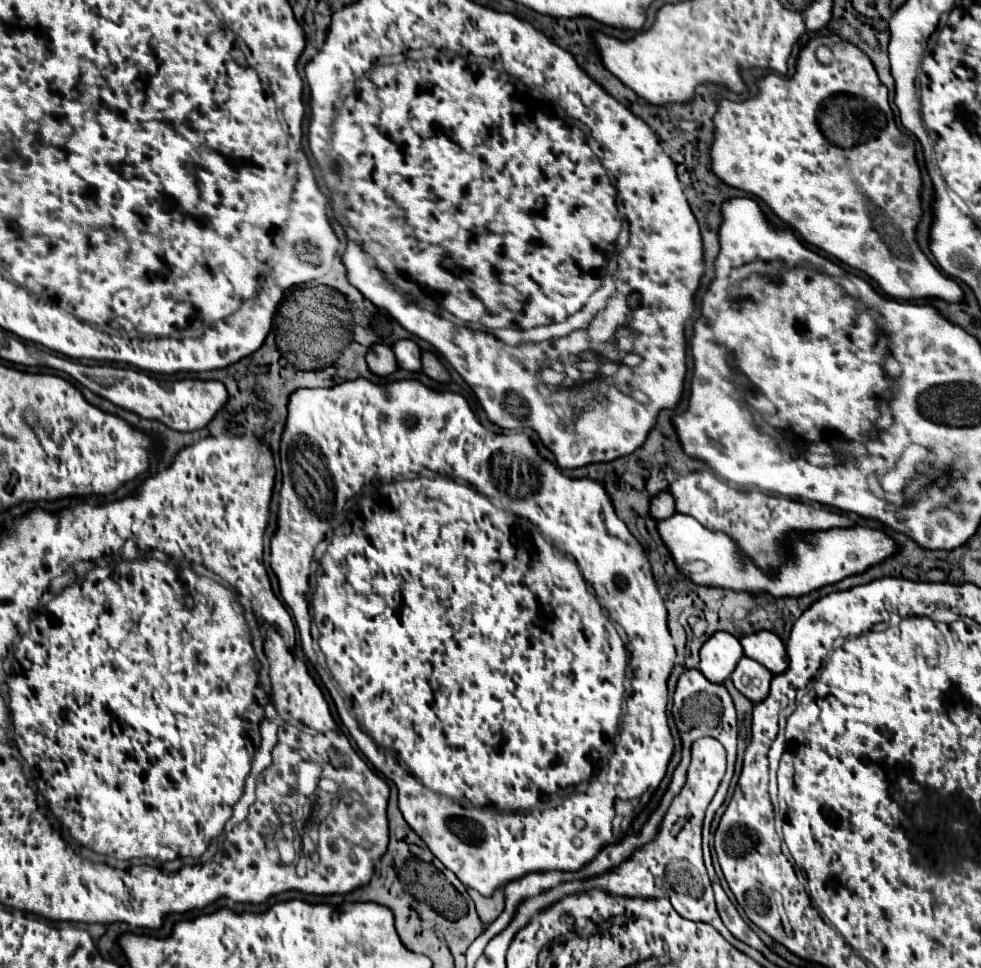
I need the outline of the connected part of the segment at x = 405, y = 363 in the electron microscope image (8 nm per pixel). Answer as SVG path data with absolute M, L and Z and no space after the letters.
M400 339L394 343L398 365L408 371L420 371L420 347L412 339Z

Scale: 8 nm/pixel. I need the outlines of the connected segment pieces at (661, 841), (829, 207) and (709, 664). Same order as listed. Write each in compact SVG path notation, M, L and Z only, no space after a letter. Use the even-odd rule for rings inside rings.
M702 737L694 741L692 745L692 763L688 769L688 781L680 795L672 801L656 841L650 845L638 849L630 861L624 861L618 869L596 877L588 881L572 881L560 885L560 889L568 895L576 893L586 893L592 889L606 891L612 897L632 897L632 899L668 899L672 907L686 919L694 921L704 921L710 923L716 931L720 931L734 947L738 947L742 941L738 941L726 925L722 925L722 919L716 911L716 901L714 901L714 891L702 861L702 821L706 807L710 805L722 777L726 773L726 749L718 739L712 737Z
M816 37L800 49L796 75L792 79L772 73L757 79L756 85L758 92L748 99L738 103L722 99L718 105L718 113L714 115L716 135L710 151L714 173L730 187L748 191L762 199L784 223L796 229L804 241L824 249L850 267L868 273L884 293L896 299L940 297L950 303L962 301L962 289L958 283L954 279L946 279L914 241L914 227L922 215L922 181L914 157L914 137L900 131L894 117L886 117L892 115L888 91L882 87L870 59L856 45L844 43L838 37ZM828 97L830 101L826 103L826 113L818 113L820 105ZM824 133L840 137L840 145L832 145Z
M728 631L714 633L700 649L700 665L698 669L714 683L722 683L728 679L736 667L736 663L742 659L744 649L740 641L730 635Z

